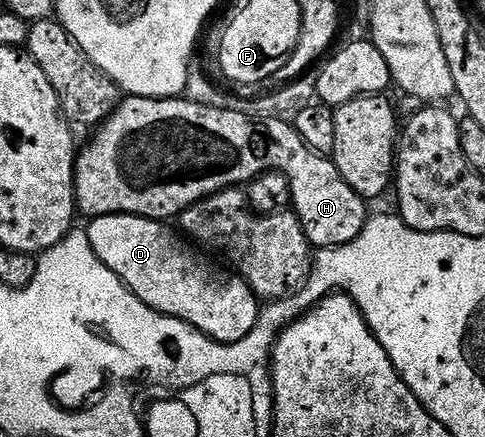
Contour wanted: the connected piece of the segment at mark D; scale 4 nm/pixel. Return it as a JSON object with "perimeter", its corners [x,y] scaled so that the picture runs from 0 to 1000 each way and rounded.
{"perimeter":[[[225,487],[221,497],[198,497],[184,508],[181,549],[190,574],[231,622],[276,668],[301,700],[336,716],[342,725],[361,725],[384,735],[421,764],[449,783],[452,792],[476,792],[489,780],[501,780],[522,757],[536,732],[532,719],[534,682],[526,680],[522,661],[482,629],[476,643],[466,643],[458,661],[433,661],[433,634],[408,606],[392,606],[392,588],[373,579],[355,554],[342,545],[342,524],[332,503],[305,497],[285,497],[272,487]]]}

